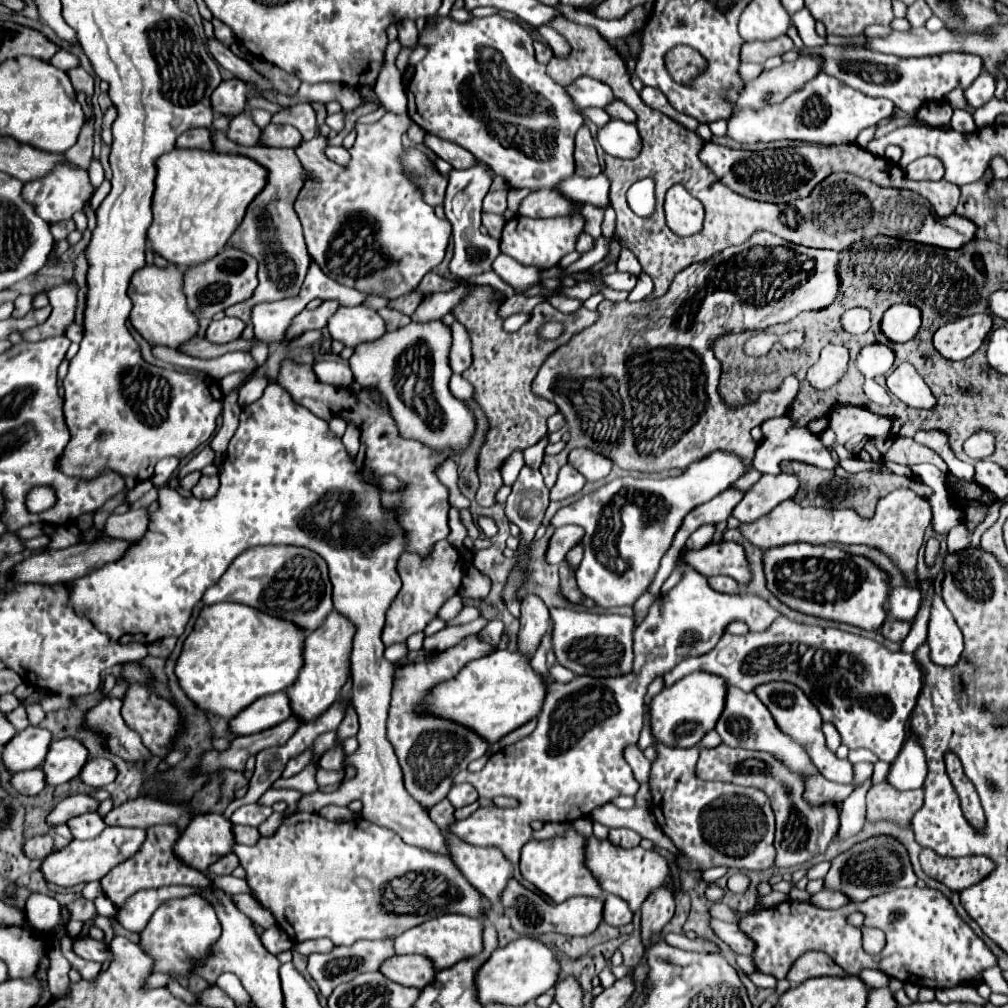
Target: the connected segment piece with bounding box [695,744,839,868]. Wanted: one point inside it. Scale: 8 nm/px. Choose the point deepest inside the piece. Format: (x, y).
(803, 831)

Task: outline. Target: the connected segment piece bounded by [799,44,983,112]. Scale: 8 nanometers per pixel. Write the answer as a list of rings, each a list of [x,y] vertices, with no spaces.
[[[823,44],[817,48],[801,48],[799,54],[819,56],[823,60],[823,72],[835,76],[837,80],[857,88],[869,96],[885,96],[895,102],[897,108],[911,112],[925,102],[941,102],[955,86],[967,88],[981,72],[983,64],[975,54],[947,52],[925,58],[897,58],[893,54],[871,52],[863,46],[835,46]]]

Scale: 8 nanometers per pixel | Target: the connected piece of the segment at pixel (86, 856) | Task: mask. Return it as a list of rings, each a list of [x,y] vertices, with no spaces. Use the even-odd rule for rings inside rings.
[[[107,826],[99,834],[99,838],[93,838],[87,842],[73,840],[65,848],[51,852],[43,860],[41,870],[43,870],[47,882],[59,884],[59,886],[75,886],[75,884],[87,884],[93,880],[101,880],[111,868],[115,868],[115,864],[121,864],[123,860],[127,860],[127,856],[133,856],[135,852],[139,852],[139,844],[143,844],[145,838],[147,838],[147,832],[143,828]]]

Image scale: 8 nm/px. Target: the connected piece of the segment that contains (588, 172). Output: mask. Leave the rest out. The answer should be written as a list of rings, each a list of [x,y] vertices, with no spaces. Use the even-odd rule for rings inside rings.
[[[583,124],[579,134],[575,134],[575,174],[587,176],[587,178],[601,174],[595,140],[593,140],[587,124]]]

